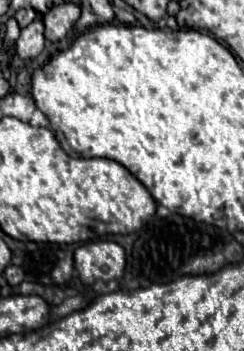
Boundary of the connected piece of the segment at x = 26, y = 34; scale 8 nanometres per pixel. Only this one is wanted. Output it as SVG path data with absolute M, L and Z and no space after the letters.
M36 18L28 28L20 32L20 38L16 40L16 52L22 58L36 58L44 48L44 22L42 18Z

